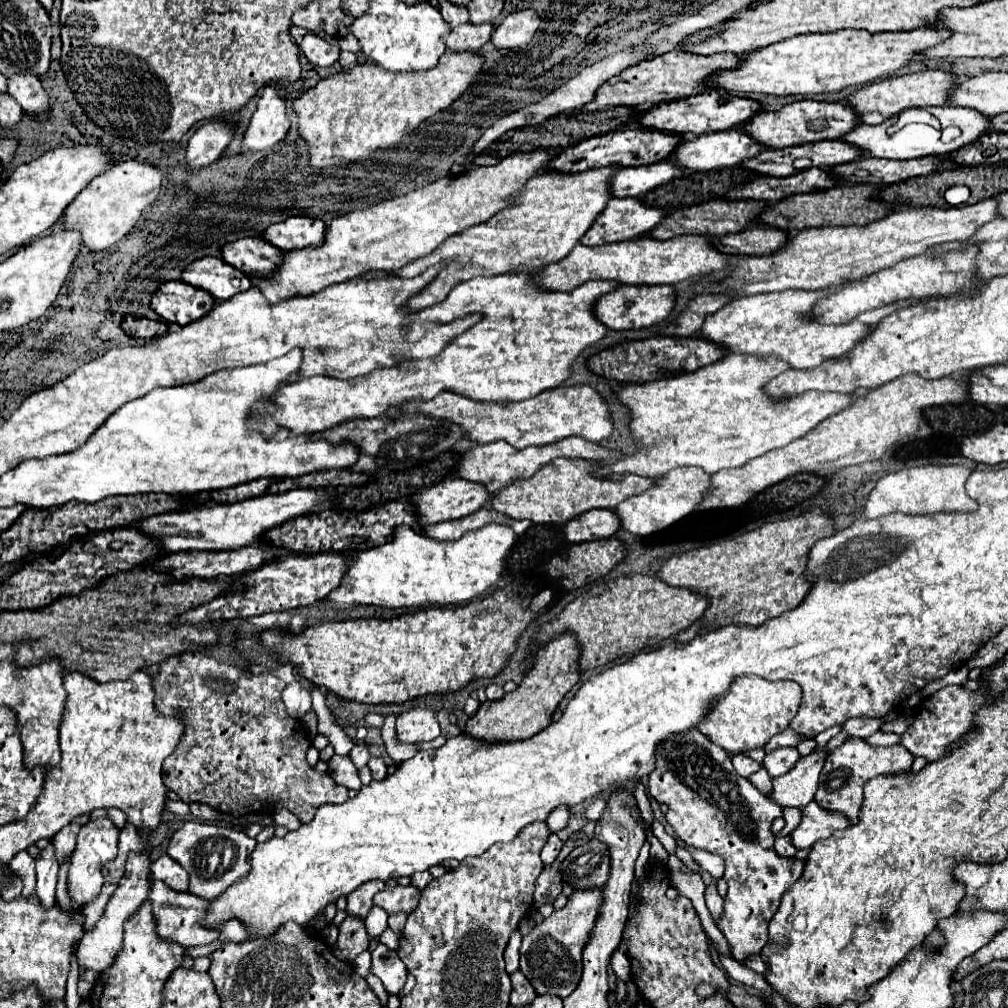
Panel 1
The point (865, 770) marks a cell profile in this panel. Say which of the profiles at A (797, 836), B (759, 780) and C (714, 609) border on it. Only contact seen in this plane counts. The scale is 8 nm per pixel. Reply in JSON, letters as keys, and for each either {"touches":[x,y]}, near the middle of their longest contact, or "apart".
{"A":{"touches":[833,811]},"B":"apart","C":"apart"}

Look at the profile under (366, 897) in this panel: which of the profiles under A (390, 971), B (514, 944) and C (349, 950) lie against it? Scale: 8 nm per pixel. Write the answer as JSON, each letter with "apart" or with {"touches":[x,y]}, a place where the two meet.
{"A":"apart","B":"apart","C":{"touches":[354,918]}}

